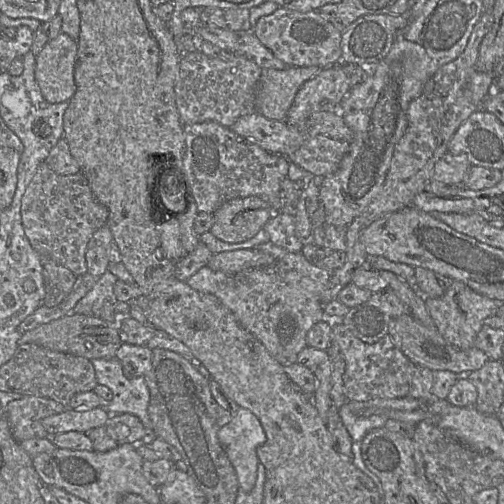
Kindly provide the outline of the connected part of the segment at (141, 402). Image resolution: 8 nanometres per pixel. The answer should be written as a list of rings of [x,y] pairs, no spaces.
[[[116,357],[90,360],[95,369],[98,384],[105,385],[113,392],[109,403],[103,403],[110,415],[129,413],[137,416],[145,428],[153,424],[148,414],[150,392],[144,376],[128,378]]]

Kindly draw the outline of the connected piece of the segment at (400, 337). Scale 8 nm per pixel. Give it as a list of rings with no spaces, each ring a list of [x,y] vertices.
[[[404,314],[392,319],[389,323],[388,334],[411,362],[432,371],[448,370],[456,374],[473,372],[489,360],[488,356],[477,347],[468,350],[455,348],[439,334],[436,327],[426,327],[411,315]]]

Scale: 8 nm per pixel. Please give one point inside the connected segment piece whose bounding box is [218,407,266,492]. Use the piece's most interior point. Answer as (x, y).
(243, 434)

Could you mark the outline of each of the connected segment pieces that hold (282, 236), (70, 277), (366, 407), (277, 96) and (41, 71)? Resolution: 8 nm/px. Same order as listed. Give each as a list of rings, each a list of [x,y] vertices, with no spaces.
[[[294,212],[275,213],[263,228],[274,245],[288,252],[301,252],[304,241],[296,236]]]
[[[42,257],[42,264],[46,286],[46,295],[42,305],[54,307],[68,296],[77,280],[77,276],[49,257]]]
[[[375,398],[368,401],[347,401],[339,408],[339,415],[353,441],[362,441],[373,429],[384,427],[388,412],[413,411],[424,405],[421,400],[402,398]]]
[[[323,68],[262,69],[256,89],[256,111],[271,120],[285,120],[298,90]]]
[[[60,32],[35,56],[35,79],[47,102],[69,102],[75,94],[77,50],[78,42]]]

